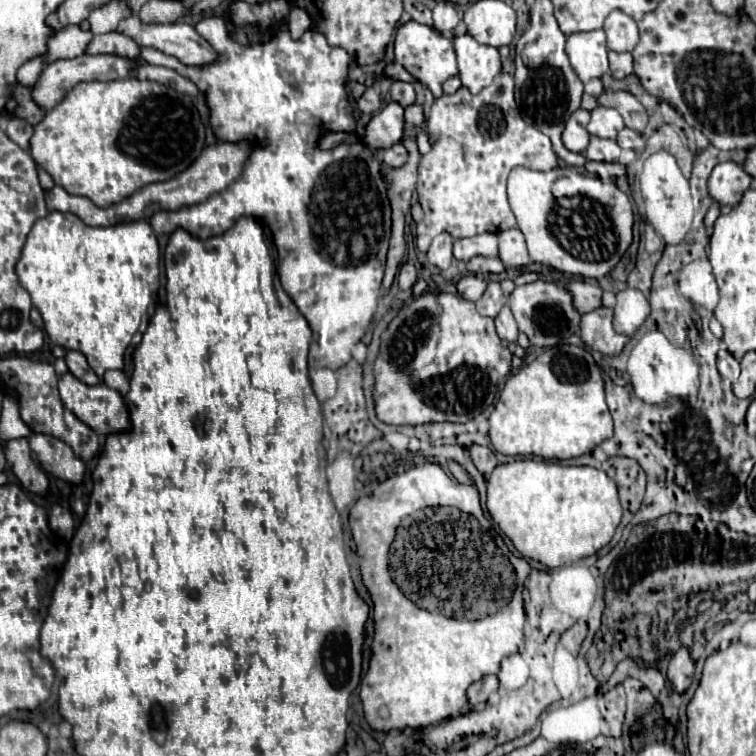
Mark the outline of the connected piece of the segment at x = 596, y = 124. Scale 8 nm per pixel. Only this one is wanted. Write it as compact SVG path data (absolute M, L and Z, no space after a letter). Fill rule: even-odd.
M596 107L592 111L592 119L588 123L588 133L596 137L616 139L618 131L624 129L624 119L616 109L610 107Z

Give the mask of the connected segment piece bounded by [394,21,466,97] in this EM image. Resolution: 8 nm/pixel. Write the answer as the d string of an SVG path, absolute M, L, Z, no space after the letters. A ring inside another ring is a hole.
M408 21L404 25L398 27L396 33L396 41L394 41L394 53L396 53L396 63L402 63L402 67L414 75L420 83L424 83L434 97L442 95L442 83L452 77L458 75L456 69L456 55L454 55L454 47L452 47L452 37L460 35L466 31L466 25L460 23L458 29L452 35L442 35L436 29L430 29L428 25L416 23L416 21Z

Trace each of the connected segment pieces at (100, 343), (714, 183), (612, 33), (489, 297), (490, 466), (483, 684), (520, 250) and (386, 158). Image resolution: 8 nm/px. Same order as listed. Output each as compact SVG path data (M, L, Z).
M50 211L28 233L16 273L20 285L30 293L32 303L42 313L44 331L52 343L66 351L80 351L100 379L106 371L124 367L124 351L138 331L142 315L160 303L160 295L156 295L160 287L160 247L150 223L142 219L110 227L90 227L74 213Z
M724 161L712 169L712 175L708 179L708 191L716 203L734 207L750 189L750 183L752 177L738 163Z
M612 11L604 21L604 33L608 37L608 49L632 51L638 43L638 25L622 11Z
M490 281L486 293L476 301L476 309L480 309L480 313L488 317L496 317L504 305L506 305L506 295L498 281Z
M472 445L468 451L470 451L470 455L472 455L472 461L474 461L476 469L478 469L480 473L484 473L484 475L492 473L492 471L494 471L494 467L498 465L498 459L496 459L494 451L492 451L492 449L488 449L488 447Z
M486 675L480 681L472 683L468 687L468 693L466 695L468 695L468 701L472 705L476 705L476 703L486 703L488 701L488 695L492 691L496 691L496 689L498 689L498 677L496 675Z
M518 227L506 229L498 233L498 247L500 247L500 261L506 267L524 267L530 263L524 235Z
M400 143L400 145L394 145L390 149L380 149L378 159L388 167L402 167L406 163L406 159L408 159L408 151Z

